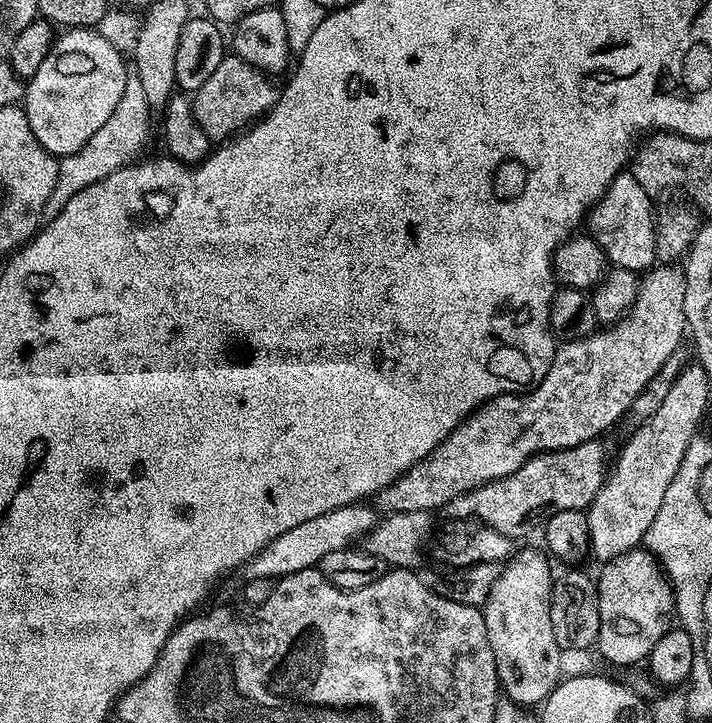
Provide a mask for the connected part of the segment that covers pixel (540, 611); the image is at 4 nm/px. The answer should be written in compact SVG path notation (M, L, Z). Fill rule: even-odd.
M520 548L501 567L494 590L490 590L488 601L482 605L486 634L490 638L490 650L494 650L503 695L525 706L543 705L562 679L562 649L555 641L551 626L554 575L548 565L549 557L537 548Z

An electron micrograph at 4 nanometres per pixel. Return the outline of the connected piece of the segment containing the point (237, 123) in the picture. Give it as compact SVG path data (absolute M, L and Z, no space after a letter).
M228 54L222 62L218 62L218 70L214 70L214 74L210 74L210 78L206 78L206 82L202 82L200 89L194 93L196 117L209 141L227 141L273 108L278 88L268 80L271 79L265 73L250 66L250 62L241 56Z

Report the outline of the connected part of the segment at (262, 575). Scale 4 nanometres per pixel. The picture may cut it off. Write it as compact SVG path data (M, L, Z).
M367 503L347 504L338 510L330 510L326 514L318 514L318 518L310 518L310 522L302 522L302 526L294 526L294 530L286 530L286 534L278 534L264 549L243 565L242 573L245 581L277 579L289 576L298 570L316 568L334 550L353 547L357 542L376 527L378 512Z

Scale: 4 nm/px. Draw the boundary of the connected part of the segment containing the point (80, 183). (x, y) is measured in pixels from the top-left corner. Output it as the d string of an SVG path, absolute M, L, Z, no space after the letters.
M135 74L129 75L126 90L122 90L122 98L118 102L114 114L110 114L110 118L106 118L106 122L98 130L98 134L94 134L94 138L90 138L90 142L86 142L86 146L82 146L82 150L60 160L58 182L54 182L54 190L44 207L44 216L48 218L56 216L64 209L66 202L70 202L70 198L74 198L74 194L86 190L86 186L94 186L94 182L106 178L114 170L127 168L129 164L133 163L139 157L136 155L144 148L148 131L152 128L152 116L154 116L154 112L148 107L146 93L142 90L142 82Z

